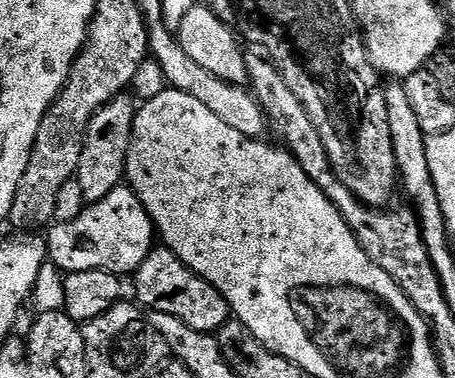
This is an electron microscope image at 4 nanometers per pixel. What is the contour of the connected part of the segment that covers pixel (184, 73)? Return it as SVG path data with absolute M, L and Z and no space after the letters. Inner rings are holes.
M153 26L148 33L148 46L151 58L153 60L156 58L161 73L168 78L167 86L171 90L181 91L190 97L198 97L198 101L202 101L202 105L206 105L206 109L210 109L210 113L222 117L222 121L226 121L226 125L230 125L230 129L238 129L238 133L242 133L247 139L260 139L263 136L266 116L251 90L222 81L218 77L206 73L206 69L202 69L202 65L194 65L194 61L190 61L190 57L186 57L186 53L180 47L179 38L173 32L171 35L170 32Z

